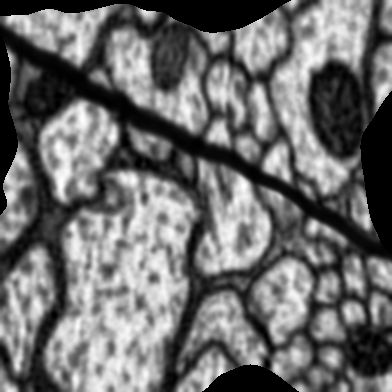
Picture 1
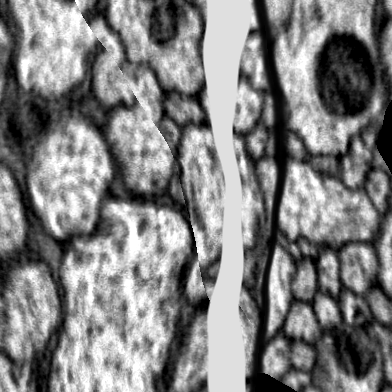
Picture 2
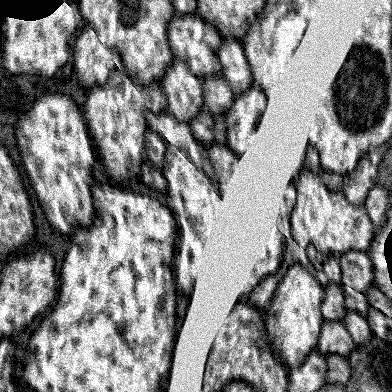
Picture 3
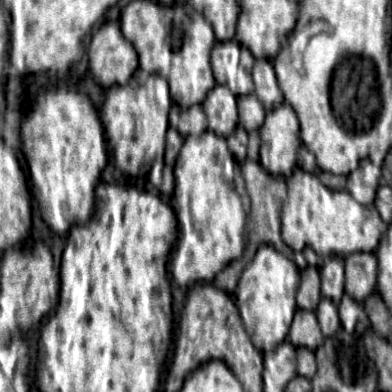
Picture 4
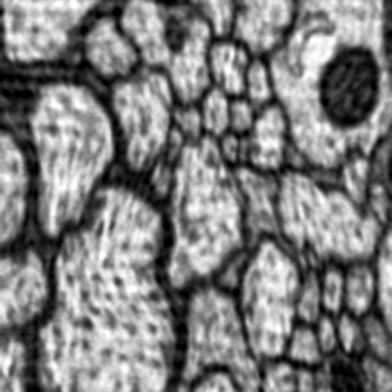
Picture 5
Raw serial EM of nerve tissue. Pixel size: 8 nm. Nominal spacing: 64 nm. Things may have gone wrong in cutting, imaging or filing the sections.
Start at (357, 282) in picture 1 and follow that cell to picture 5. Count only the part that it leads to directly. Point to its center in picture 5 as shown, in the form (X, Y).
(333, 282)

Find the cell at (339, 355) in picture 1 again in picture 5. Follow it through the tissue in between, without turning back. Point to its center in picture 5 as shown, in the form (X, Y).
(305, 379)

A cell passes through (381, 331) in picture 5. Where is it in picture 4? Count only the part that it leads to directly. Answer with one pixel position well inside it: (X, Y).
(382, 323)

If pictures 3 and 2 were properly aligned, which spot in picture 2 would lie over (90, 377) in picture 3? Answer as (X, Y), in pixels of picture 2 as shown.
(100, 386)

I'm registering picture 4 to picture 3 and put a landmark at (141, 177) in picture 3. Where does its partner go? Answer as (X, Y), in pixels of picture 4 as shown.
(150, 176)

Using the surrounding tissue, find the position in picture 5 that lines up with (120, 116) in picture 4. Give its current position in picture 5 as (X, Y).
(128, 108)

